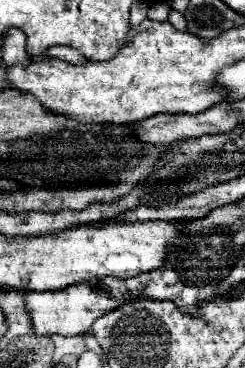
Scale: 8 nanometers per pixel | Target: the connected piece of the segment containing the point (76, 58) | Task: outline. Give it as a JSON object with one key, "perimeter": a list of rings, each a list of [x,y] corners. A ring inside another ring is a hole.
{"perimeter":[[[54,46],[47,49],[44,55],[48,57],[59,58],[75,65],[82,65],[86,62],[86,58],[78,51],[66,46]]]}

